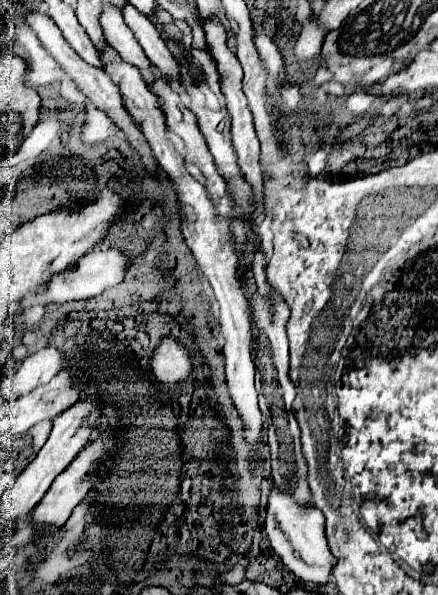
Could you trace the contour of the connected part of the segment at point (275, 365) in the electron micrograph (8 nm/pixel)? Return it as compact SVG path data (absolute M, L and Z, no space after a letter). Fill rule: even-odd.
M230 214L232 218L232 236L236 240L238 246L238 266L242 270L242 282L244 282L244 294L250 302L250 314L252 314L252 334L254 334L254 342L252 342L252 358L254 358L254 366L256 366L256 392L258 392L258 402L260 402L260 410L264 414L268 414L268 446L270 446L270 454L272 454L272 478L276 480L276 484L280 484L282 488L286 488L288 492L294 494L294 498L300 504L308 504L312 494L310 488L306 484L306 460L302 456L300 450L300 428L296 424L296 418L292 414L292 400L294 400L294 386L288 378L288 336L286 336L286 324L288 324L288 316L290 316L290 308L284 304L284 300L274 292L274 314L268 314L266 310L266 302L262 298L256 298L256 290L254 290L254 280L248 272L248 262L250 258L244 254L246 252L246 224L242 220L238 220L236 214Z

